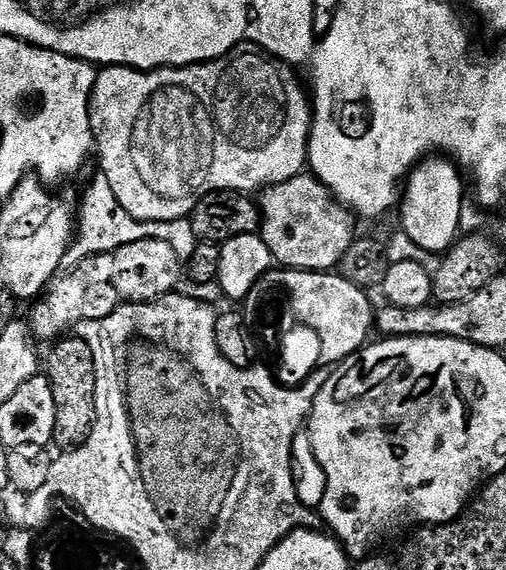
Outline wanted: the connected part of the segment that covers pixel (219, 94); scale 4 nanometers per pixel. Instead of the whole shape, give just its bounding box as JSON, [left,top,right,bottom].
[91,62,313,224]

